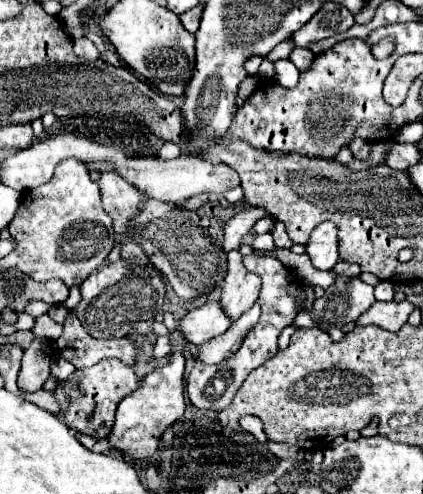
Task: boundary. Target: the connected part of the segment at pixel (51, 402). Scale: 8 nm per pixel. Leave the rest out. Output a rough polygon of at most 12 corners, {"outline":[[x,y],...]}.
{"outline":[[44,389],[32,395],[22,395],[34,405],[60,417],[62,409],[54,395]]}

